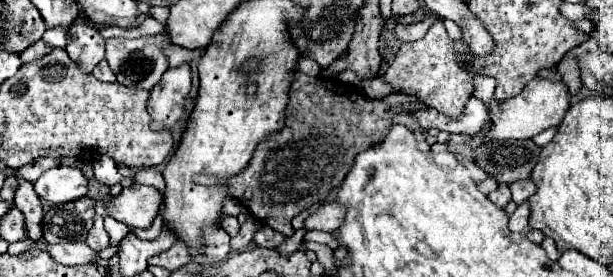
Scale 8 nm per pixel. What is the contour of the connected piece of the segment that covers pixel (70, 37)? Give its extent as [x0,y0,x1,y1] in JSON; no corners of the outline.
[65,23,105,71]

